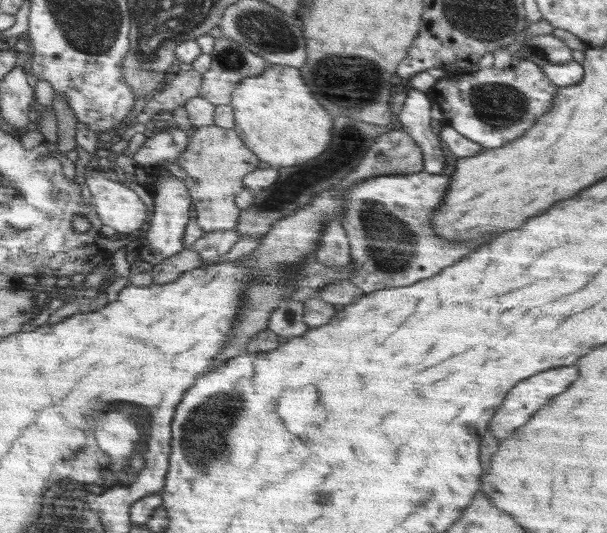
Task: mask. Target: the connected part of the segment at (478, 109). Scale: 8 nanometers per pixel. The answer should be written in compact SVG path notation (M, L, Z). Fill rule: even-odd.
M522 58L517 66L508 68L493 66L469 73L450 71L444 78L437 79L427 95L439 105L445 122L455 131L483 147L495 149L529 131L535 121L551 109L559 88L540 66Z

